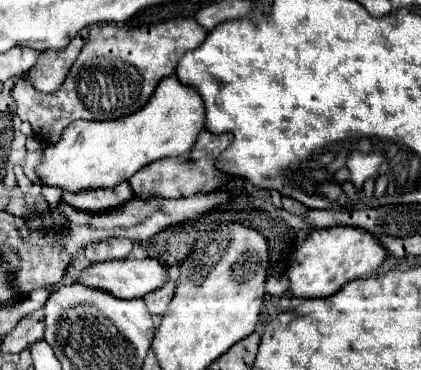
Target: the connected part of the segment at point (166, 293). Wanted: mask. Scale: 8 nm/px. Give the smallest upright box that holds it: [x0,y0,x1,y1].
[143,282,175,316]

